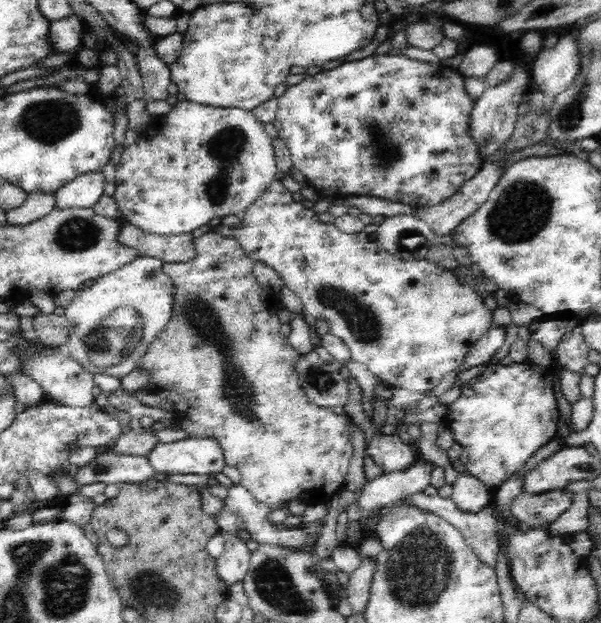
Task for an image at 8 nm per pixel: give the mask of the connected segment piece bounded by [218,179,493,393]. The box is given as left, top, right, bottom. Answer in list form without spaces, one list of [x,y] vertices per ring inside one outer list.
[[[274,179],[270,182],[270,186],[266,188],[266,192],[262,192],[258,196],[258,200],[254,200],[254,204],[250,204],[248,208],[244,208],[242,214],[243,224],[239,228],[218,228],[220,234],[234,238],[246,252],[246,255],[254,262],[264,262],[269,268],[274,269],[283,284],[292,290],[302,303],[303,314],[312,316],[318,321],[325,320],[328,322],[329,332],[341,338],[349,348],[351,353],[351,361],[360,364],[366,364],[370,372],[380,381],[389,384],[392,388],[404,388],[410,392],[421,392],[432,390],[449,372],[459,368],[466,359],[468,352],[475,346],[478,339],[493,325],[493,311],[484,305],[484,298],[480,298],[478,294],[468,286],[460,284],[456,276],[452,274],[452,270],[444,269],[442,266],[435,264],[427,259],[406,261],[404,258],[393,256],[392,253],[386,253],[378,242],[370,242],[370,235],[364,232],[344,233],[336,228],[334,224],[324,224],[320,222],[318,215],[314,213],[312,208],[304,208],[302,202],[294,202],[292,194]]]

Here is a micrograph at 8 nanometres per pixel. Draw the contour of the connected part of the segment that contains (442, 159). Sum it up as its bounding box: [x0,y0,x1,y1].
[273,54,482,208]

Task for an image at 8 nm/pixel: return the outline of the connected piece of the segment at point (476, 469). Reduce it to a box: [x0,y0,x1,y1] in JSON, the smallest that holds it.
[445,359,561,489]

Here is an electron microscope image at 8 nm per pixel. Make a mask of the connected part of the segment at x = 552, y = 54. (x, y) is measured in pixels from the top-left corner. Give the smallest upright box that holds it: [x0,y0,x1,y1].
[532,34,581,96]

